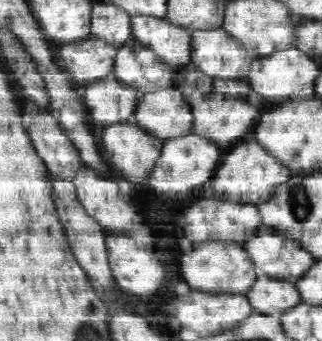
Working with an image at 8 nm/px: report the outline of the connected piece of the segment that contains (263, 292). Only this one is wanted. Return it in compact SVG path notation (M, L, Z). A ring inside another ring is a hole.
M258 275L254 285L250 287L247 298L256 313L284 313L301 302L297 284L286 278Z

